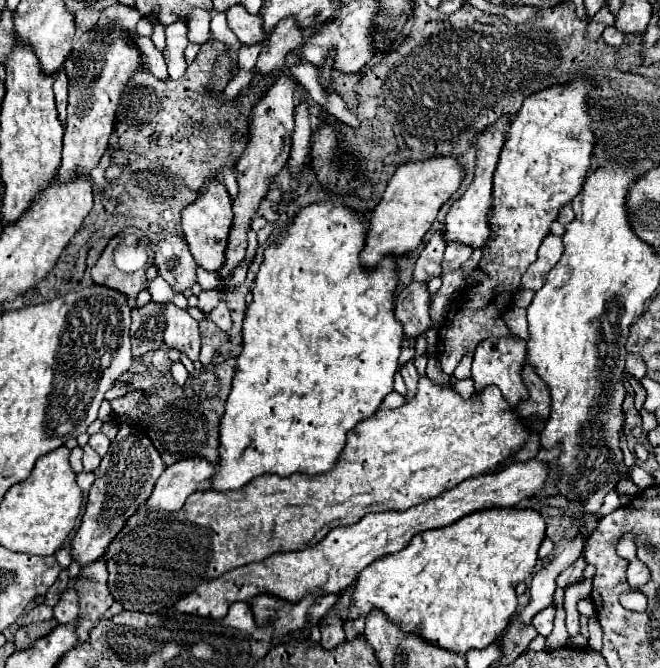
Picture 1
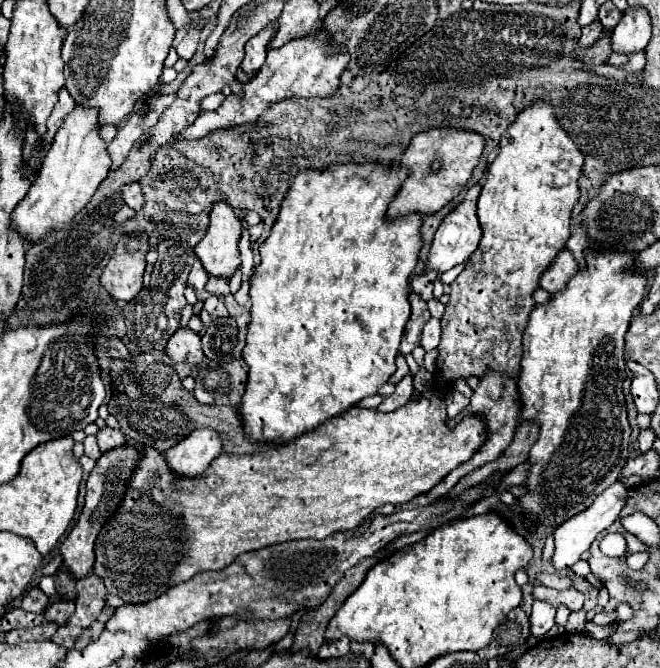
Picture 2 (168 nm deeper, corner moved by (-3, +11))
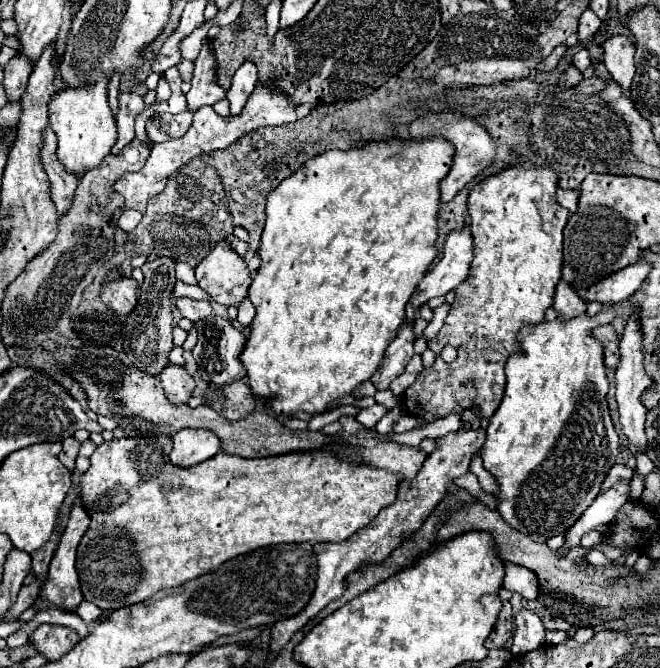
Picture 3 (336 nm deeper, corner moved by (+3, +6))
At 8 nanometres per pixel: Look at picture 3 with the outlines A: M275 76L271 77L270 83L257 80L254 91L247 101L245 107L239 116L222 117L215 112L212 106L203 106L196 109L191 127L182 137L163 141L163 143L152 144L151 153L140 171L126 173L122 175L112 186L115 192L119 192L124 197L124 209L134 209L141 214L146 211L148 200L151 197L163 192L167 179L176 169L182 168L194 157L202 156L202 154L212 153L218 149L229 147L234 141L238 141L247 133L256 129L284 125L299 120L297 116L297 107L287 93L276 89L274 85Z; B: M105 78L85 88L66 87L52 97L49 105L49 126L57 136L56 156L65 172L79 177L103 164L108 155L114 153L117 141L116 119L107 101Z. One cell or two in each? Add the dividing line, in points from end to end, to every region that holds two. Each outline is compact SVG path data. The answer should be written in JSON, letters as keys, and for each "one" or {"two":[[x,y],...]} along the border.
{"A":"one","B":"one"}

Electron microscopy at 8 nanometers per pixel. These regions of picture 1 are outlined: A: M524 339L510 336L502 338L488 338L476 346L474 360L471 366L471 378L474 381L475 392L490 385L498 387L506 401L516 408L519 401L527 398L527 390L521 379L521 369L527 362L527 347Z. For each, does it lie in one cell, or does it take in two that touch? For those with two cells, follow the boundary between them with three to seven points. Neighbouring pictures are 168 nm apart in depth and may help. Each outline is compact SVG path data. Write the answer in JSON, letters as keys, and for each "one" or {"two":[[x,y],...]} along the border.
{"A":"one"}

